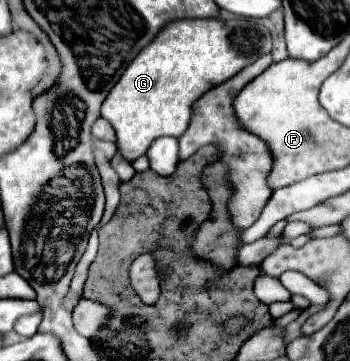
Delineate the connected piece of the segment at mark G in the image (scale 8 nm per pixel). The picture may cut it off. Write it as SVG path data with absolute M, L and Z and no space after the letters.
M249 18L173 20L127 66L121 80L115 84L115 88L105 98L105 102L101 106L101 116L111 122L111 126L117 132L119 150L123 152L123 156L127 160L133 162L149 150L149 146L155 138L161 138L161 136L179 138L187 130L189 118L191 118L191 108L193 108L195 100L201 98L201 94L205 94L213 86L219 86L225 80L229 80L239 70L253 64L257 58L261 58L267 52L271 52L271 32L255 20L249 20Z

